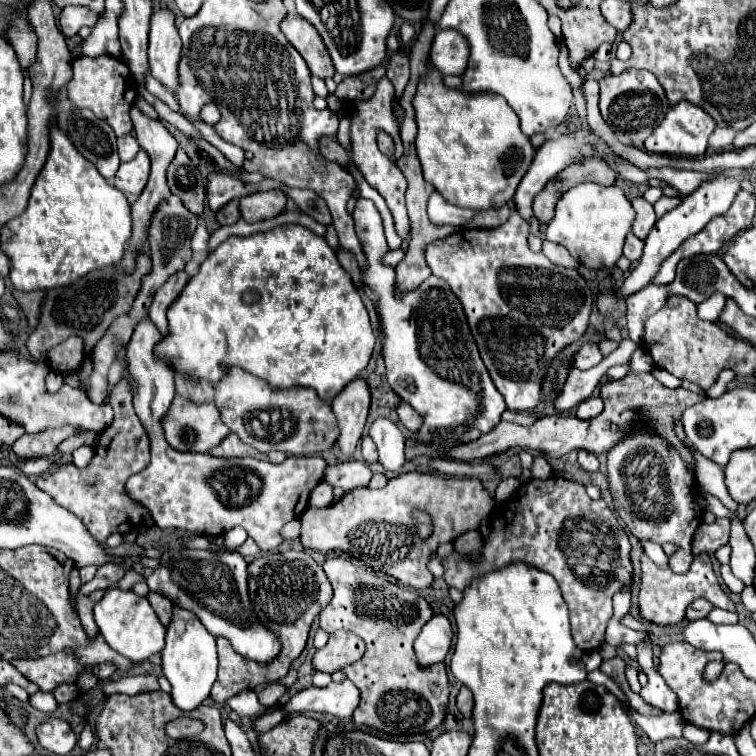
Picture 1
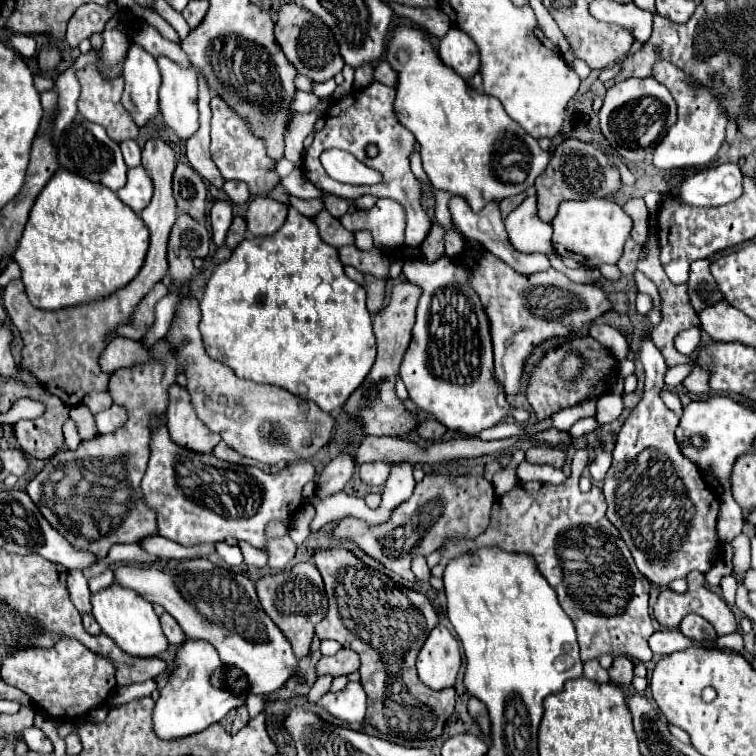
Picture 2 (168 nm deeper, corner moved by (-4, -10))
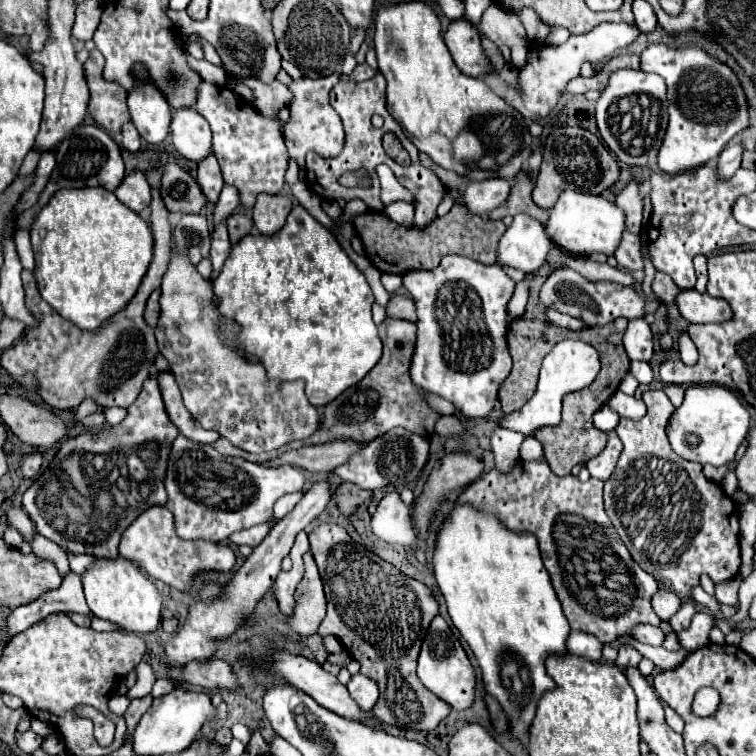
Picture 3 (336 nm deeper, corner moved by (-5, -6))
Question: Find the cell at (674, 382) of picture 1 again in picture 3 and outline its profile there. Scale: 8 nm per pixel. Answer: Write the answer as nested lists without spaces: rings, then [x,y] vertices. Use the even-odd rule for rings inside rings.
[[[688,386],[684,402],[674,410],[666,434],[672,450],[692,462],[724,466],[734,458],[734,452],[748,436],[750,414],[738,396],[724,386]]]

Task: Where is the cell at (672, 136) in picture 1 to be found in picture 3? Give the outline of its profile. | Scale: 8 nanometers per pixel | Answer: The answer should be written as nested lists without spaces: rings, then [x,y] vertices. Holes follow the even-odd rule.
[[[648,44],[646,50],[640,54],[640,70],[660,74],[668,88],[668,128],[658,152],[658,166],[662,172],[674,175],[704,166],[706,162],[718,158],[724,146],[738,132],[748,128],[750,124],[748,102],[746,102],[746,94],[738,76],[732,72],[730,66],[710,56],[702,46],[690,44],[690,46],[676,48],[668,44]]]

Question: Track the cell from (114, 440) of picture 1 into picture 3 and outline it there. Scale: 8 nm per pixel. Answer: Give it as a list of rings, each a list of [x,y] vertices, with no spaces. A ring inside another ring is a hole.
[[[152,376],[146,380],[136,402],[128,408],[124,422],[102,432],[100,438],[96,438],[96,444],[92,444],[88,434],[82,434],[60,446],[54,462],[24,492],[22,508],[36,530],[60,548],[96,558],[116,558],[118,540],[136,514],[154,504],[164,506],[168,500],[164,478],[170,448],[178,434],[178,428],[164,410],[156,376]],[[74,488],[78,490],[80,500],[74,500]]]

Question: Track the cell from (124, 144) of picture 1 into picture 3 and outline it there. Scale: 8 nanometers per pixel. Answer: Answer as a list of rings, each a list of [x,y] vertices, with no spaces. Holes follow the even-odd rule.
[[[126,122],[122,126],[122,144],[130,152],[136,152],[140,148],[140,134],[138,134],[138,130],[136,130],[136,126],[132,122]]]

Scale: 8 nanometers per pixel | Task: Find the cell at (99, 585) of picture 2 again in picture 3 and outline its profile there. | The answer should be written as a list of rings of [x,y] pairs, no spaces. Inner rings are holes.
[[[68,552],[68,562],[70,562],[70,570],[76,574],[84,574],[86,564],[90,564],[94,558],[88,554],[72,554]]]

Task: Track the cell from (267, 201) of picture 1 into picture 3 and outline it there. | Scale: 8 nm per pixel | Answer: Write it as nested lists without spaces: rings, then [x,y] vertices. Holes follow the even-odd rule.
[[[260,194],[256,198],[254,210],[252,210],[252,218],[254,218],[254,226],[262,232],[262,234],[274,234],[278,232],[284,222],[286,216],[292,210],[292,202],[286,196],[272,196],[272,194]]]

